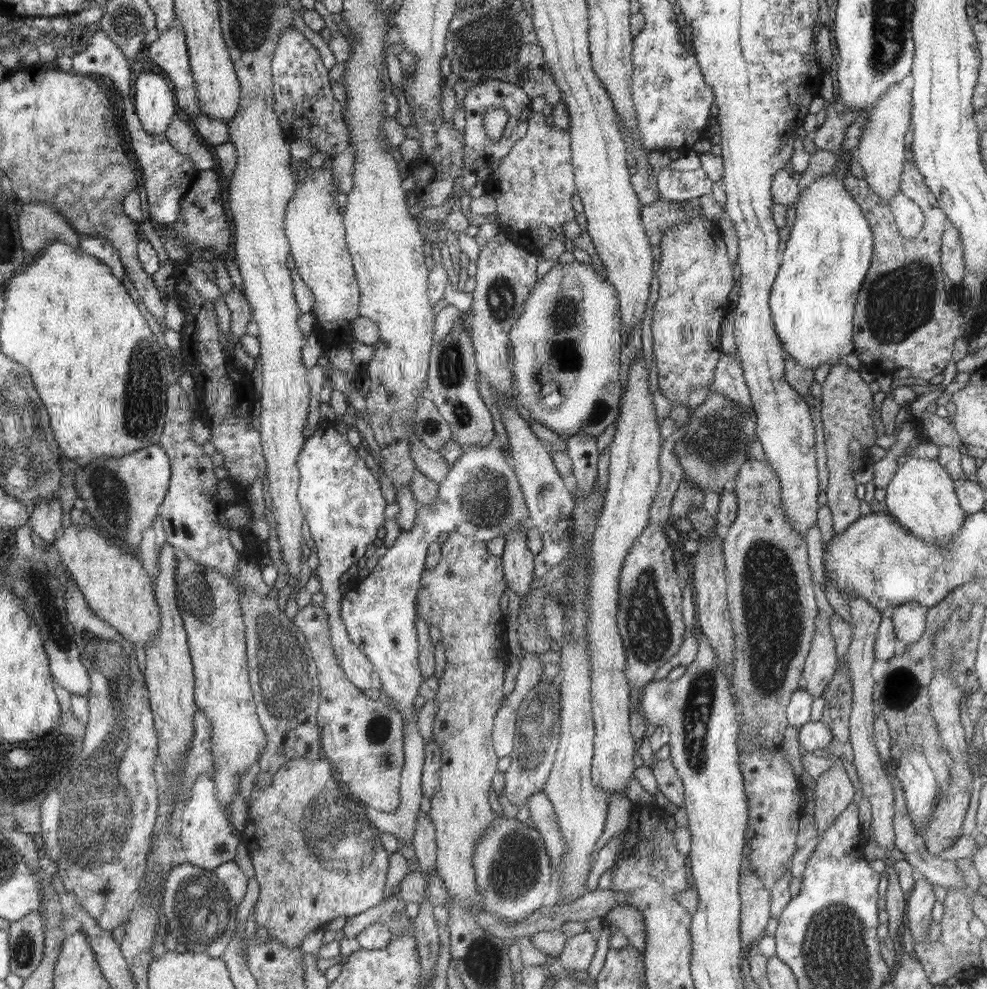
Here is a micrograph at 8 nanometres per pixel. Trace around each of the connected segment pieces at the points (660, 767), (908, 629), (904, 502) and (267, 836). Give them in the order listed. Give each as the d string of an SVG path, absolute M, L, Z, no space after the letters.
M670 757L666 760L654 760L650 766L656 778L659 791L679 808L685 808L683 783Z
M908 602L893 608L889 615L895 623L898 640L904 643L918 643L926 626L926 611L929 607L918 602Z
M910 456L886 487L885 503L888 513L909 531L924 538L926 543L946 545L952 535L960 530L967 512L959 505L956 485L950 473L936 459Z
M292 758L278 770L270 787L264 791L253 790L242 833L259 882L259 897L253 914L256 928L263 928L284 945L298 947L310 932L336 918L356 917L384 900L392 854L388 854L388 846L384 846L384 834L368 818L368 807L360 798L348 793L344 782L336 778L336 768L328 758L314 761Z

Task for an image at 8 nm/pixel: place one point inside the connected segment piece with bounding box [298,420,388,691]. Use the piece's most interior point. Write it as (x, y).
(341, 498)

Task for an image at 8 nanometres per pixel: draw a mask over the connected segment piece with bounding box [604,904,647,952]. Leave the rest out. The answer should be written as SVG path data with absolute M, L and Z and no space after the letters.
M628 904L614 906L612 911L604 916L607 920L612 920L613 924L619 929L629 940L630 945L633 945L640 952L644 952L647 944L646 922L644 922L644 914L636 907Z

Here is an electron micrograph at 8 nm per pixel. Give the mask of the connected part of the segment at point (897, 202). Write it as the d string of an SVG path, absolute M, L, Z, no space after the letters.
M896 194L887 202L891 208L895 222L903 238L914 240L923 229L925 216L920 206L917 206L908 196Z

